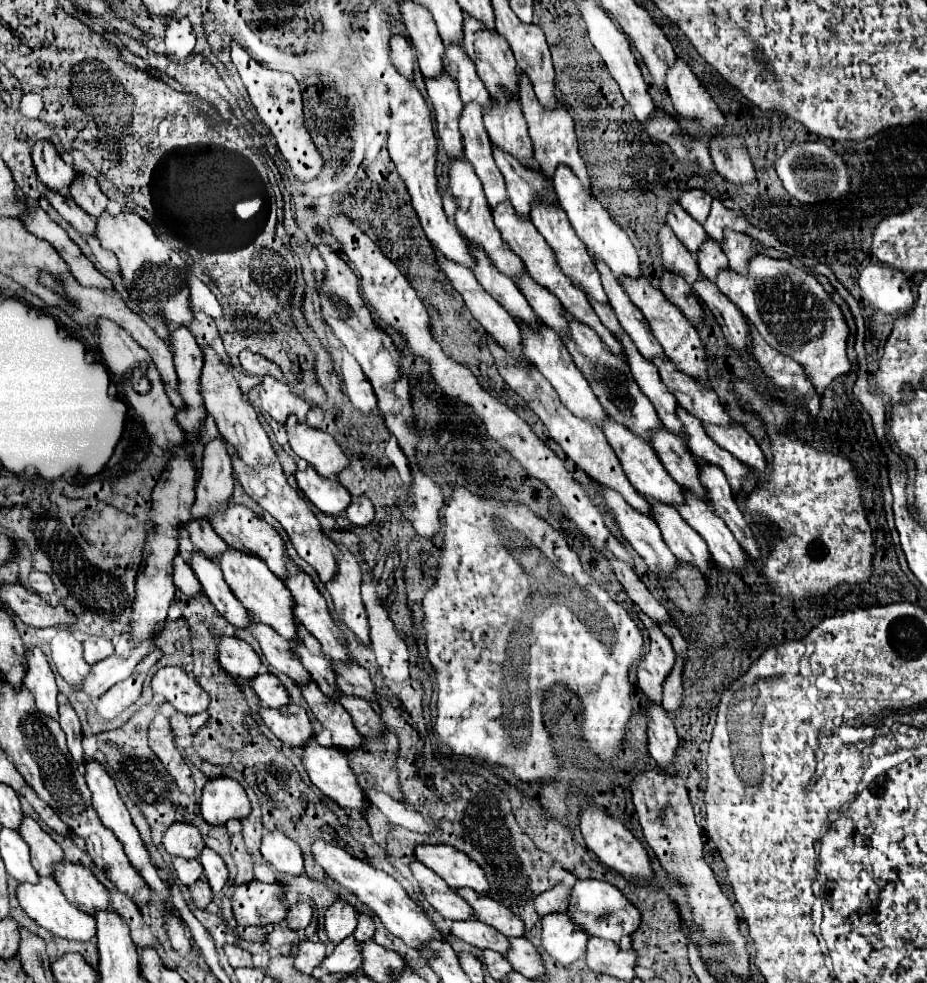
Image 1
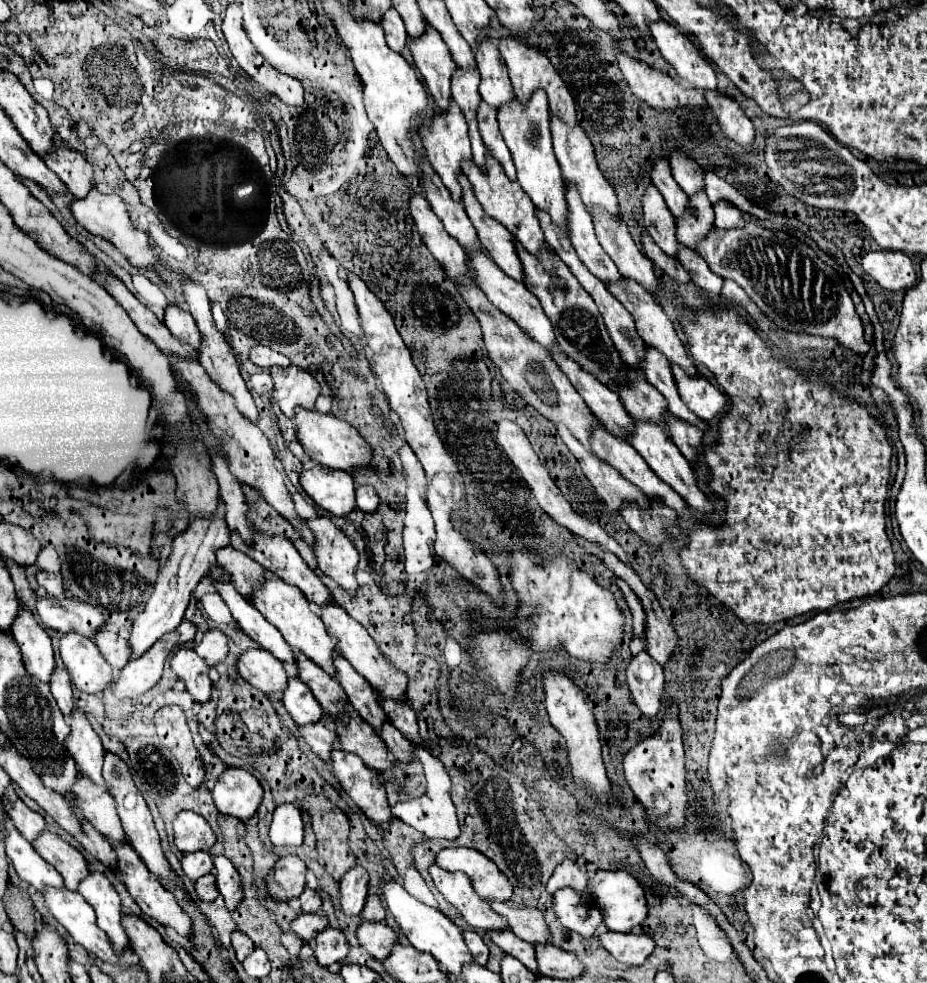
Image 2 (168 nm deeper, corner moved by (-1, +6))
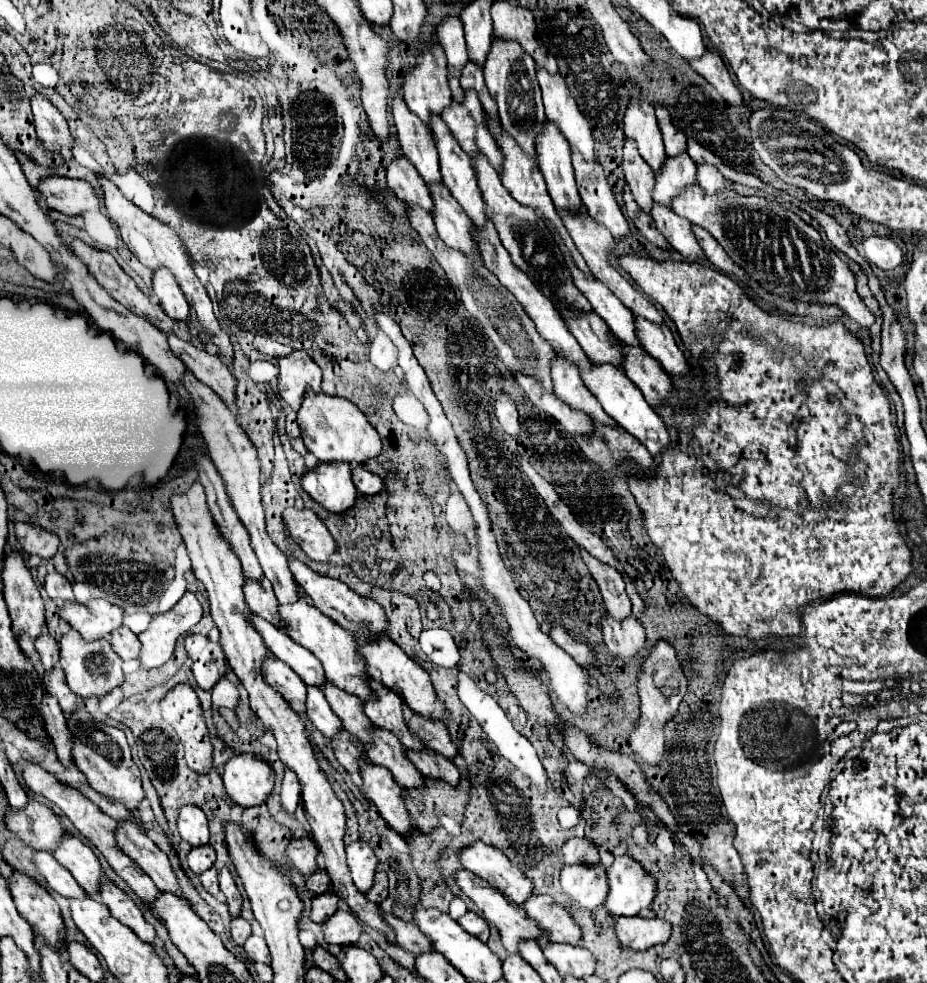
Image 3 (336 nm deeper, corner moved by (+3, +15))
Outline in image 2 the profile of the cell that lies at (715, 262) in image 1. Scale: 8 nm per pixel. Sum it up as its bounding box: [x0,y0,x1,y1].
[676,193,714,251]

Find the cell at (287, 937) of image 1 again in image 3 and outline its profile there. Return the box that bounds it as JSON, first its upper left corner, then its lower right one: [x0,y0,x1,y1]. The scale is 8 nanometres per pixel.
[310,892,338,922]

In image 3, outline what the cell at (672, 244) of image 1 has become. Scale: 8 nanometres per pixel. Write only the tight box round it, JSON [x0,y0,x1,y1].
[622,138,654,212]

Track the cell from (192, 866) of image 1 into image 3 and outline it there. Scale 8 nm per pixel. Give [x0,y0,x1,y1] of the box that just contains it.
[188,846,216,874]

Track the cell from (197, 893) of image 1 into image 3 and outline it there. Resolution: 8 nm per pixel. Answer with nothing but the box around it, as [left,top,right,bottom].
[200,866,220,894]

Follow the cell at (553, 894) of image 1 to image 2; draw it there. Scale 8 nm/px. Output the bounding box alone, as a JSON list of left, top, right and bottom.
[546,861,588,895]

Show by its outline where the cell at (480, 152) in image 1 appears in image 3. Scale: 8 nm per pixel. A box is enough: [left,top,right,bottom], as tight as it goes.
[436,18,468,100]

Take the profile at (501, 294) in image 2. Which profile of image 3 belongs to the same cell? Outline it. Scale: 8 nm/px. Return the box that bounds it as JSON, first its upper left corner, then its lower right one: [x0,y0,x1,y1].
[430,182,476,254]

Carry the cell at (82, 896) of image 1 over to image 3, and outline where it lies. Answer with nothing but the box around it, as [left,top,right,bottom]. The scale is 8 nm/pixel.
[4,800,62,850]

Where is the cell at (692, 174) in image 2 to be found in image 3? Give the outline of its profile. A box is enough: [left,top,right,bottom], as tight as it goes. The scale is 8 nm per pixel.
[656,106,686,156]

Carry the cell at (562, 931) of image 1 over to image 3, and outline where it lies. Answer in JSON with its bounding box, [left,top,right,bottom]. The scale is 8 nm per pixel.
[560,864,608,910]

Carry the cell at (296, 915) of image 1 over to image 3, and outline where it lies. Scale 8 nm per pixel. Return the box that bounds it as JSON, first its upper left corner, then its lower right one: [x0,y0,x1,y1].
[306,870,330,894]

